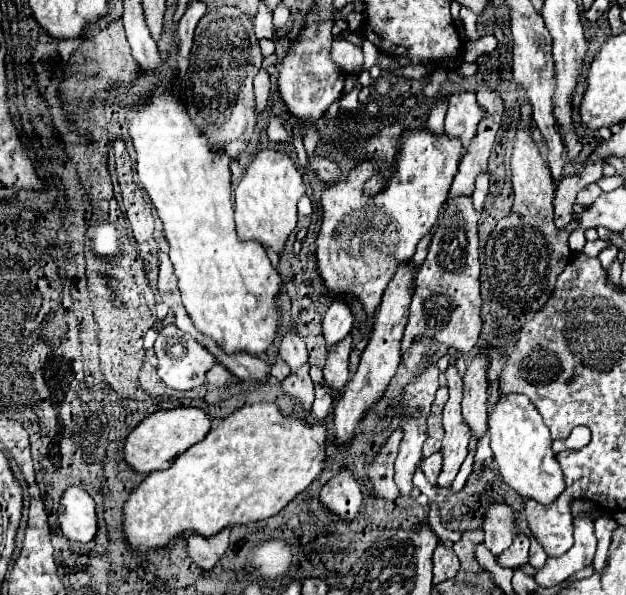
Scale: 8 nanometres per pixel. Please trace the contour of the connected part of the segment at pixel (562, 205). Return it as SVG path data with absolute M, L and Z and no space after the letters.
M595 162L595 164L589 164L587 168L583 168L581 174L577 176L569 176L565 180L561 180L557 192L555 192L555 226L557 230L563 230L567 228L575 218L573 218L573 206L575 206L575 198L577 198L577 192L583 190L585 186L589 186L591 182L597 182L603 172L603 162Z

